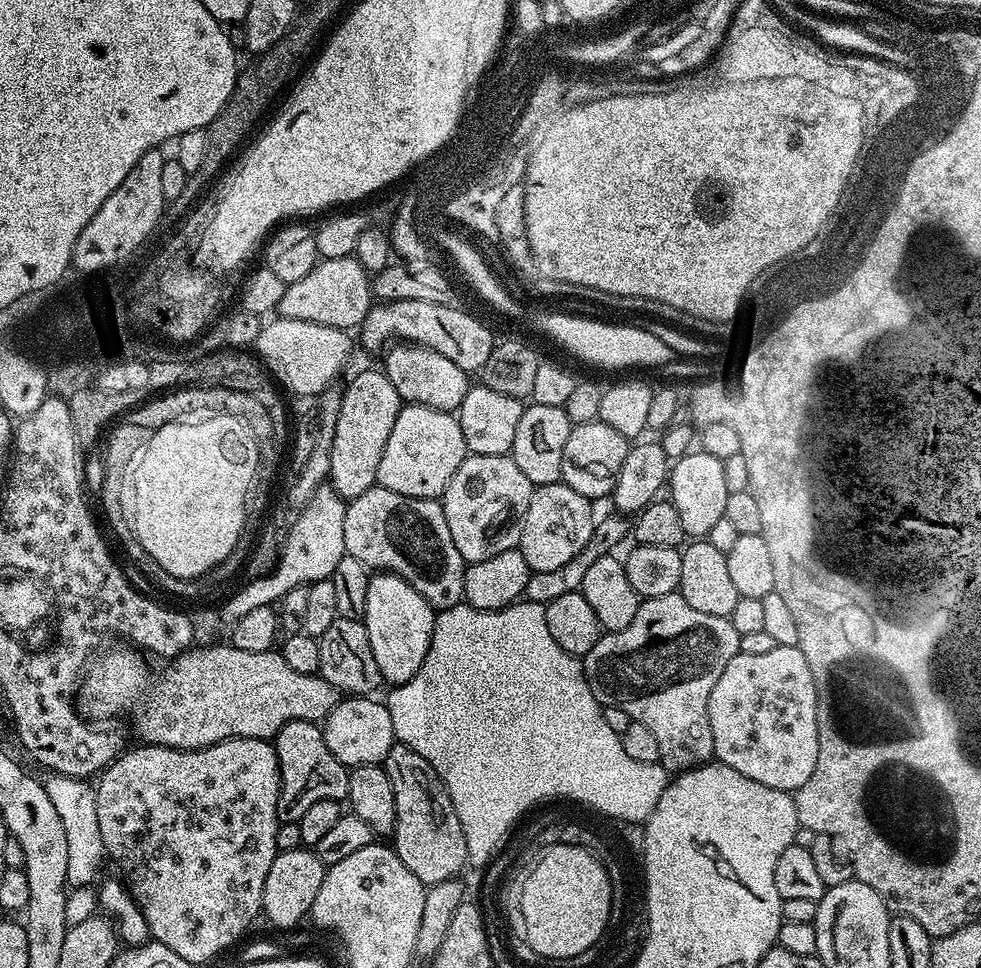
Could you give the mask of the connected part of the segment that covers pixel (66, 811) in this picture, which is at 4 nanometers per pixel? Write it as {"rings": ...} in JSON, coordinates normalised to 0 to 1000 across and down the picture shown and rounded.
{"rings":[[[50,801],[44,807],[47,820],[51,820],[51,829],[55,829],[55,837],[59,837],[59,845],[63,845],[63,853],[67,853],[67,874],[69,875],[69,917],[86,917],[102,901],[102,892],[107,892],[108,881],[104,870],[104,857],[100,857],[100,829],[97,813],[89,805],[71,802]]]}

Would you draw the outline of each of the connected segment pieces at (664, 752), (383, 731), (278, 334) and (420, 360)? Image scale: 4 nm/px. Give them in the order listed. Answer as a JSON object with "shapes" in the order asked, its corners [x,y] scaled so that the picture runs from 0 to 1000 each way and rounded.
{"shapes":[[[[692,611],[674,616],[663,616],[653,619],[650,626],[650,634],[646,634],[646,643],[629,653],[616,653],[612,662],[593,680],[597,705],[606,717],[606,721],[616,731],[630,729],[630,733],[638,733],[638,738],[644,746],[654,746],[667,758],[671,767],[671,777],[673,779],[673,789],[682,800],[692,800],[701,798],[705,793],[712,793],[716,789],[723,788],[728,781],[728,758],[724,758],[724,742],[722,741],[722,726],[724,725],[724,713],[728,713],[728,705],[736,697],[736,692],[740,692],[740,684],[748,680],[754,673],[754,659],[752,651],[748,651],[745,639],[741,636],[729,636],[728,634],[716,634],[716,630],[707,630],[699,618],[693,616]]],[[[361,719],[348,722],[333,744],[329,745],[328,751],[336,779],[340,779],[340,783],[356,794],[370,789],[390,790],[393,779],[398,779],[401,769],[405,768],[396,728],[388,724],[386,727],[383,721]]],[[[300,329],[277,330],[266,338],[259,356],[276,392],[281,392],[280,396],[286,402],[295,401],[302,409],[317,411],[339,400],[344,396],[343,387],[350,382],[359,364],[359,351],[355,348],[358,346],[352,340],[328,337],[324,333],[308,333]]],[[[404,353],[390,365],[390,368],[389,383],[398,390],[402,403],[406,403],[412,417],[433,417],[452,426],[464,427],[471,411],[475,411],[479,400],[478,385],[459,374],[455,366],[446,366],[446,362],[431,360],[429,355]]]]}

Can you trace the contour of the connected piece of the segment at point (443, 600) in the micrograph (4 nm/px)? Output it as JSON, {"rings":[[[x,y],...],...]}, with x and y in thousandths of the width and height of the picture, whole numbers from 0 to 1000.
{"rings":[[[381,503],[373,506],[373,510],[365,510],[365,514],[354,518],[353,540],[349,543],[351,569],[354,573],[365,576],[372,587],[400,591],[409,595],[441,629],[462,628],[473,620],[474,582],[471,572],[467,572],[467,564],[463,564],[463,556],[459,556],[459,543],[455,543],[453,522],[448,515],[431,517],[421,512],[402,510],[402,506]]]}

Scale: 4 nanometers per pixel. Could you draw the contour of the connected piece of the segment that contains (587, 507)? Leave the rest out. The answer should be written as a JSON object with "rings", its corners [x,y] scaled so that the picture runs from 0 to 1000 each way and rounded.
{"rings":[[[568,498],[549,501],[540,514],[528,563],[538,586],[543,591],[551,591],[577,585],[577,581],[581,581],[581,576],[585,576],[585,572],[592,570],[597,560],[601,560],[603,550],[608,546],[603,525],[604,518],[589,510],[589,506],[581,506],[579,500]]]}

